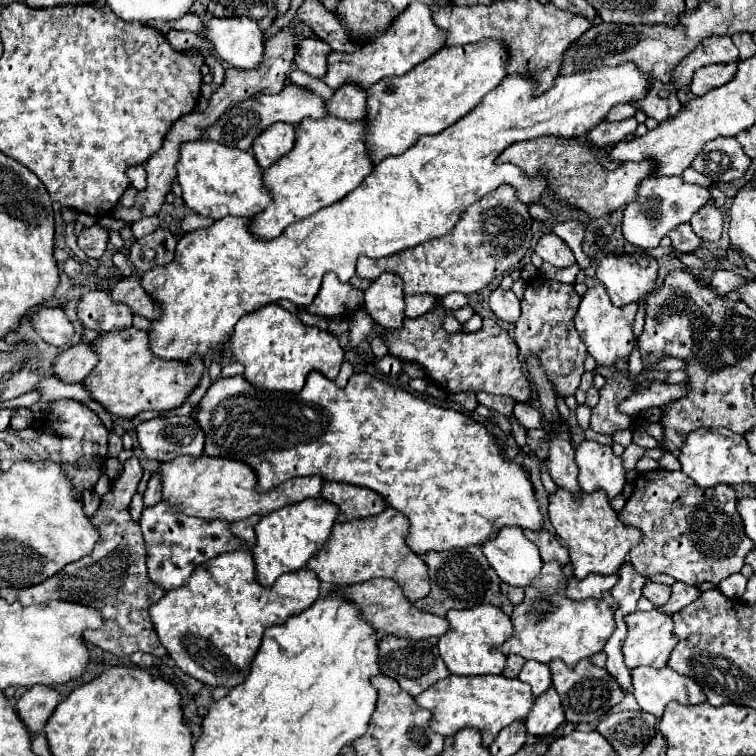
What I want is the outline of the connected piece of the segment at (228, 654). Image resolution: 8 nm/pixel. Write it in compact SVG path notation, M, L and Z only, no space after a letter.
M232 550L200 564L184 586L168 590L158 602L154 602L148 608L148 614L162 646L168 648L170 658L182 672L186 672L188 676L200 680L210 688L216 686L234 688L242 684L244 678L248 676L252 660L260 648L264 630L268 626L286 622L294 614L304 612L318 600L318 596L320 596L320 580L312 570L302 568L280 576L272 586L260 586L254 578L252 554L248 550Z

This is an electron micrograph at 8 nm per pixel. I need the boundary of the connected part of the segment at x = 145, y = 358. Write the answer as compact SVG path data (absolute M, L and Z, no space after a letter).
M126 328L114 334L98 336L90 342L90 346L98 354L98 364L90 372L90 376L84 378L82 384L90 392L92 400L96 400L110 414L122 420L132 420L134 416L146 410L168 412L172 408L182 406L200 382L204 372L204 362L196 358L190 364L166 362L156 358L150 352L148 332L136 328Z

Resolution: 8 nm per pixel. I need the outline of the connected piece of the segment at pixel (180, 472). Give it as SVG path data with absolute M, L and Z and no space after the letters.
M176 456L176 460L160 464L158 474L162 478L162 498L170 504L172 510L202 520L224 520L224 522L238 522L254 514L258 516L270 514L282 506L296 504L304 498L316 498L320 496L322 488L320 476L304 476L292 478L272 488L270 492L260 494L256 492L256 474L250 466L228 458L210 458L210 456L200 458Z

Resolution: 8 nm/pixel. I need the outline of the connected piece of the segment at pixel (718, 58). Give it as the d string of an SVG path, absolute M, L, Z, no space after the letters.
M710 36L702 40L680 64L676 66L676 72L672 72L676 88L682 88L692 82L692 74L700 66L708 64L720 64L738 60L738 48L734 46L730 36Z

